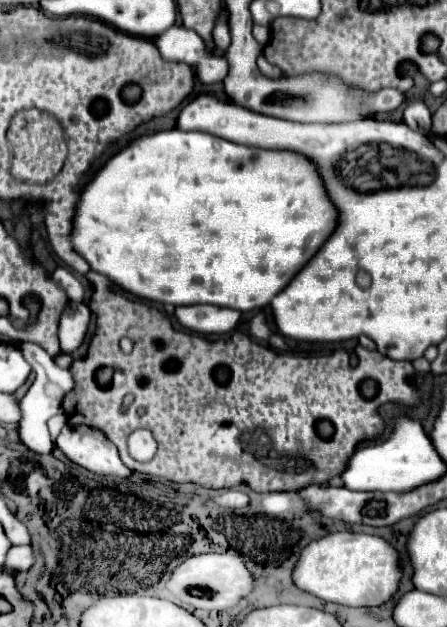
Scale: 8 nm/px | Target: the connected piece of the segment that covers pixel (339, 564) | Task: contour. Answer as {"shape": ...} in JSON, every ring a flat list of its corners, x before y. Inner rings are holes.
{"shape":[[334,532,310,542,294,570,300,590,342,606,382,606,398,592,402,576,398,550,380,536,360,532]]}

